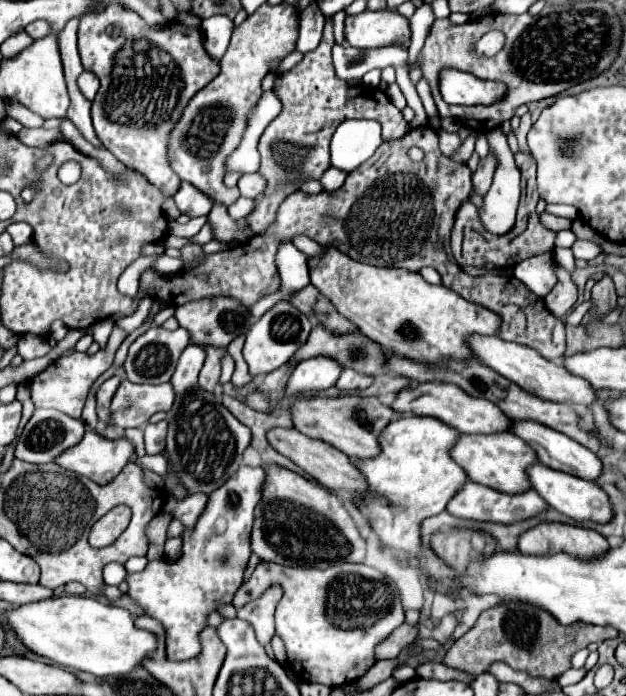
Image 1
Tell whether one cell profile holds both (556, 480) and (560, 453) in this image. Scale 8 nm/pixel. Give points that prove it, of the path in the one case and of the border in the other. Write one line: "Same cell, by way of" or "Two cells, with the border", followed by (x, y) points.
Two cells, with the border (538, 462), (547, 467), (552, 467), (554, 470), (564, 471), (569, 473), (569, 475), (581, 477), (581, 479), (595, 481)

